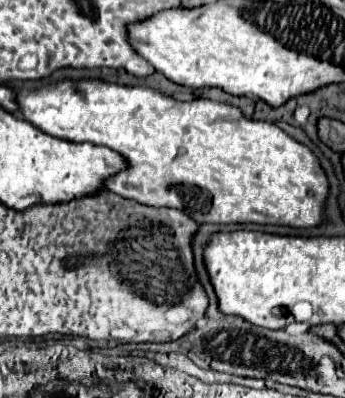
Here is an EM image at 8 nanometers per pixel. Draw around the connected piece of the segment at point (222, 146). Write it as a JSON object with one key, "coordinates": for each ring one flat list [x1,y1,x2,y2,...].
{"coordinates":[[99,79,59,81,59,83,53,83,53,85,45,85,37,91,21,89,17,93,17,101,19,101,19,107,21,107,19,117,23,117,25,121,43,129,45,133,49,133,53,137,75,141,75,143,85,143,87,141,87,143,93,143,93,145,105,145,105,147,121,153,129,161,129,169,121,171,119,175,113,175,107,181,107,187,109,187,109,191,113,191,113,193,117,193,125,199,133,199,137,203,147,203,149,207,181,209,183,213,193,217,197,223,213,223,213,225,255,223,255,225,283,225,283,227,295,227,295,229,309,229,309,227,317,227,317,225,327,223,325,203,327,203,327,195,329,195,329,179,327,179,327,173,323,171,319,159,313,155,313,151,307,145,289,137,275,123,245,119,237,107,231,107,227,103,217,103,217,101,209,101,209,99,207,99,207,103,181,103,181,101,175,101,167,95,161,95,161,93,149,89,149,87,123,87,123,85,105,83,105,81,99,81]]}

